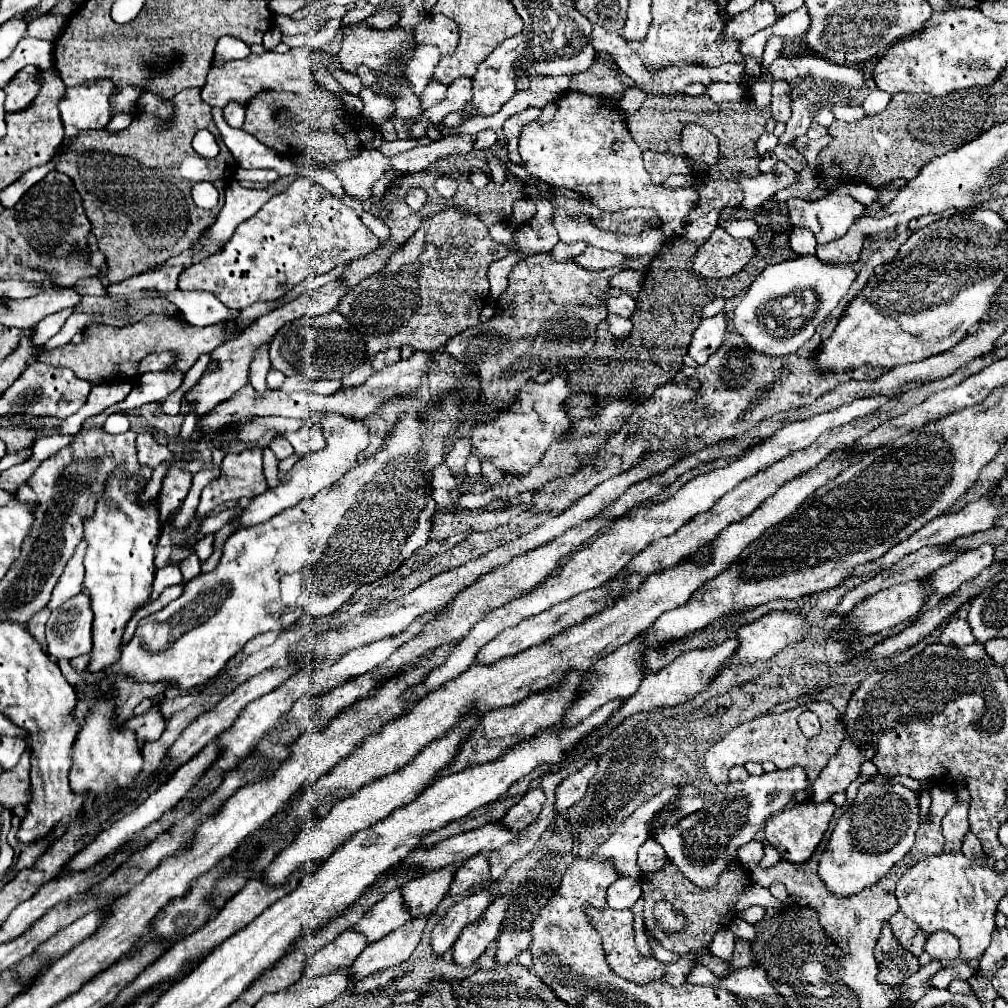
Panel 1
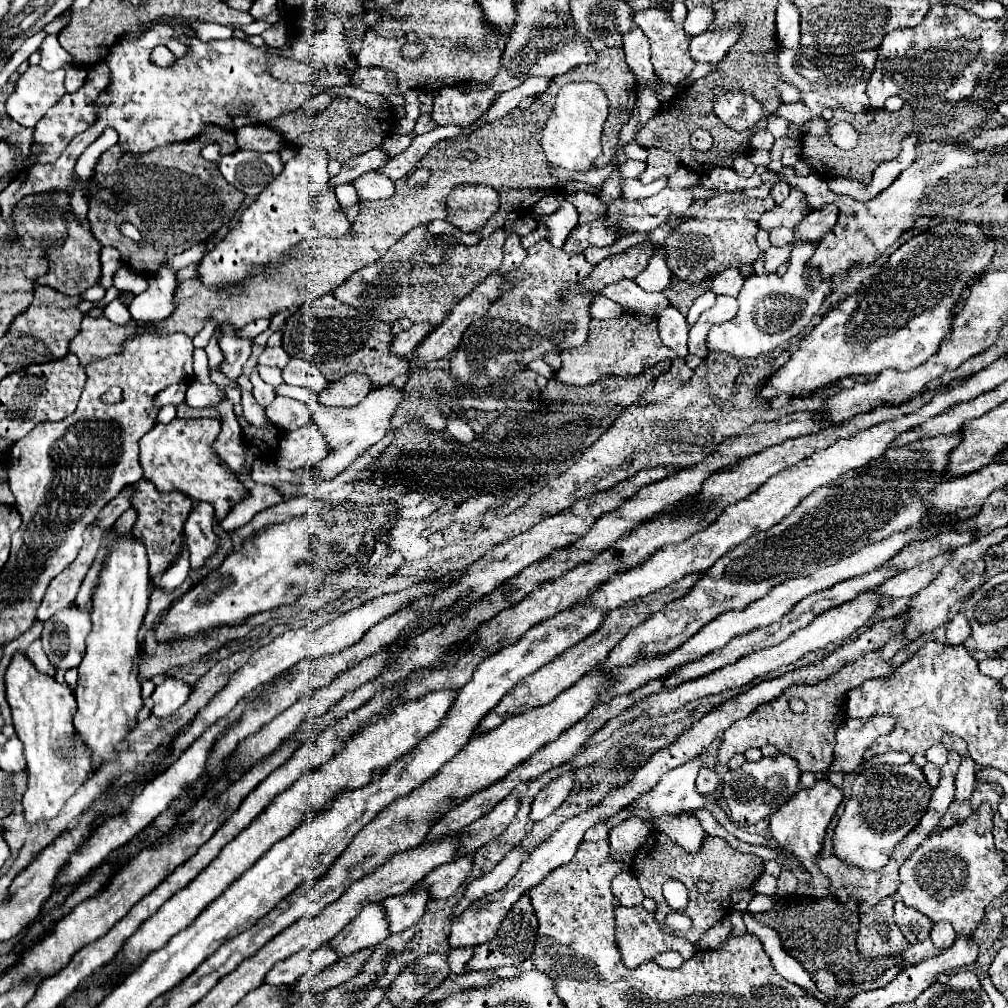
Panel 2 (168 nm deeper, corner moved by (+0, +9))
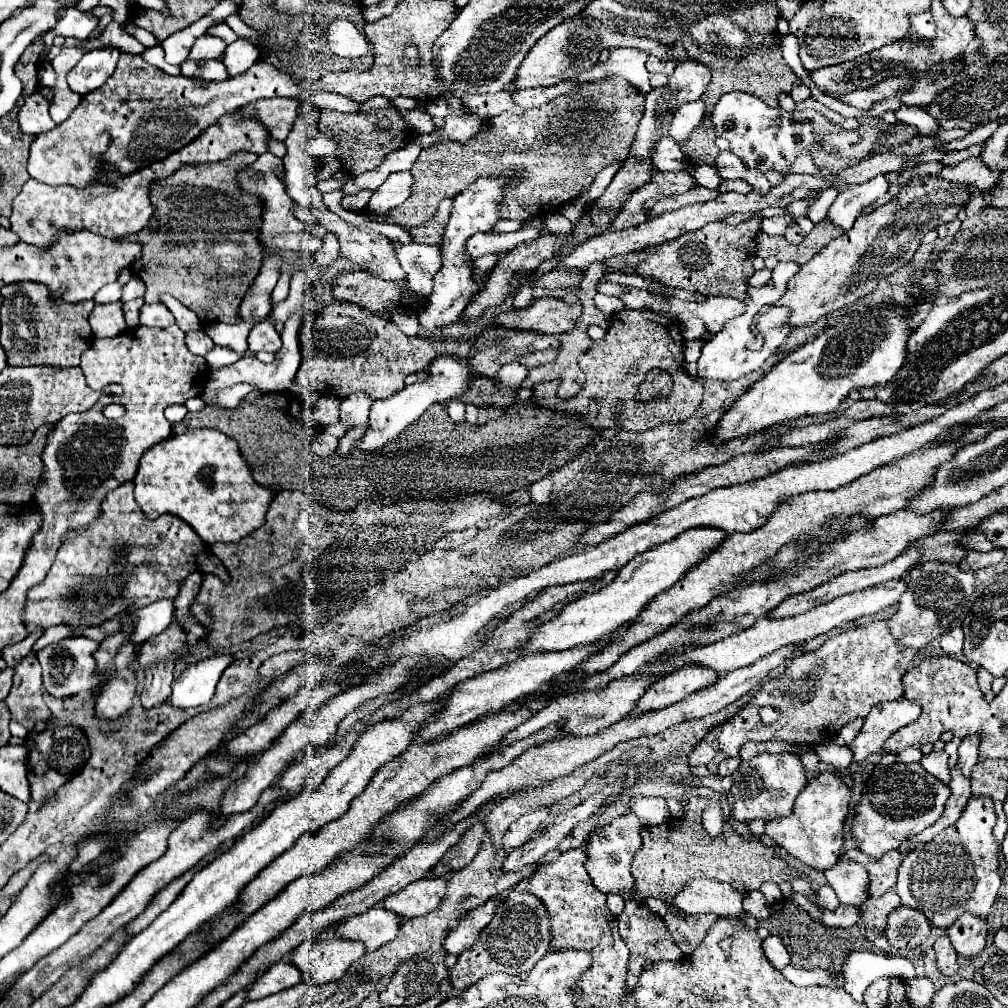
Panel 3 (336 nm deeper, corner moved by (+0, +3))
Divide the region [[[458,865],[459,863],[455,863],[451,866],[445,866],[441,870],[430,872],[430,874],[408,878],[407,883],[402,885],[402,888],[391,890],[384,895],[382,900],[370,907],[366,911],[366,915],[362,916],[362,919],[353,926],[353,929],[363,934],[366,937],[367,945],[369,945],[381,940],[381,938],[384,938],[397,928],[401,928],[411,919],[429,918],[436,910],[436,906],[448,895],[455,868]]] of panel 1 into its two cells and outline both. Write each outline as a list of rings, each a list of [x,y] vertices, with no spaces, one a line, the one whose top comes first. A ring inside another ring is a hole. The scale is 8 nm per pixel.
[[[455,863],[430,874],[408,878],[407,883],[399,888],[411,919],[429,918],[434,913],[436,906],[448,895],[458,865]]]
[[[396,889],[388,892],[382,900],[370,907],[353,929],[363,934],[369,945],[401,928],[410,920],[411,916],[406,911],[400,889]]]

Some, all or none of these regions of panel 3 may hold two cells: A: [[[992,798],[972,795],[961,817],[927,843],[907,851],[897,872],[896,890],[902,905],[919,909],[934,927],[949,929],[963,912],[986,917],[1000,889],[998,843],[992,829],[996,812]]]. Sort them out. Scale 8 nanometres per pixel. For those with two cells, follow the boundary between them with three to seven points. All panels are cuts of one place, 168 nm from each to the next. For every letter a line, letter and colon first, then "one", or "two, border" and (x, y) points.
A: one

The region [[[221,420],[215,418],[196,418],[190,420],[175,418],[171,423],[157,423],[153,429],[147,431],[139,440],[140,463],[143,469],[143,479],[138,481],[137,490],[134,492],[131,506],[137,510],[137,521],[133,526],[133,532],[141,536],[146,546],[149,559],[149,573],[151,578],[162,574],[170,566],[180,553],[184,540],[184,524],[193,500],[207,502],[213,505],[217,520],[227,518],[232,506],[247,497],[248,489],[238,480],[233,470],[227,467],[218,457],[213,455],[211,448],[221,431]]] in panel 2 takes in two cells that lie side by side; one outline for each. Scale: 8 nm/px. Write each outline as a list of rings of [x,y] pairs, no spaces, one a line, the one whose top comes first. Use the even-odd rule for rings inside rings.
[[[175,418],[165,425],[155,424],[154,428],[139,440],[143,478],[154,483],[158,491],[183,491],[196,502],[210,503],[215,509],[218,521],[227,518],[232,506],[248,494],[242,480],[238,480],[233,470],[215,457],[211,450],[222,429],[221,425],[221,420],[215,418]]]
[[[145,478],[138,481],[137,490],[131,500],[131,506],[137,510],[137,521],[133,526],[133,532],[141,536],[145,543],[151,578],[154,579],[162,574],[178,558],[184,540],[184,524],[193,506],[192,501],[183,491],[162,492]]]

